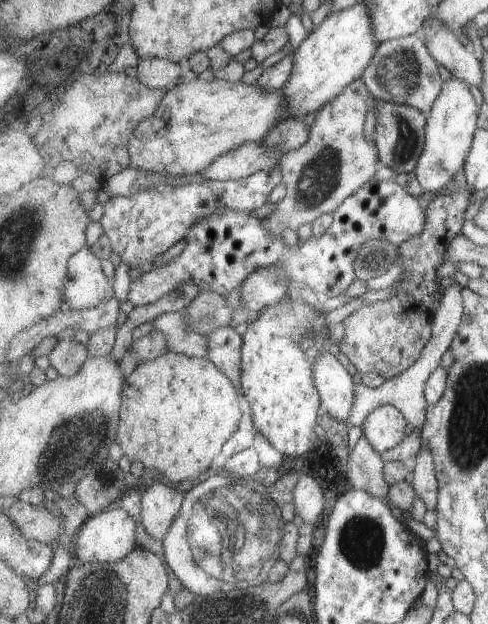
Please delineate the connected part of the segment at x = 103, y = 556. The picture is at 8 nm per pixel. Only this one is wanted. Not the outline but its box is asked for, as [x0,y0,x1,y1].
[73,505,138,563]

